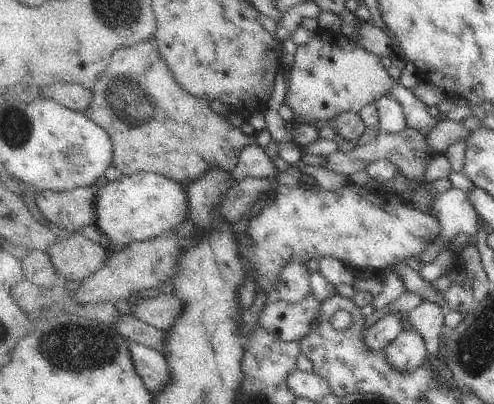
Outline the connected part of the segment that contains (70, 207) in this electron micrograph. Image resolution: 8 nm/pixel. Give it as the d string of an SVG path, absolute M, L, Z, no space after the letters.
M78 187L71 191L38 191L37 211L71 234L98 223L98 188Z

